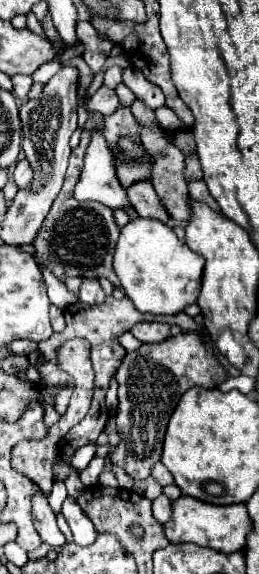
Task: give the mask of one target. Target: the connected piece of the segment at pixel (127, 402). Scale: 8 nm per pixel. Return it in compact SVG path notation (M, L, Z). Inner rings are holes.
M179 333L161 343L141 345L137 351L125 355L125 361L115 375L119 383L117 429L121 433L121 443L111 451L111 461L121 465L131 479L149 477L151 467L161 459L167 423L181 395L191 387L215 389L227 379L227 371L195 333Z

